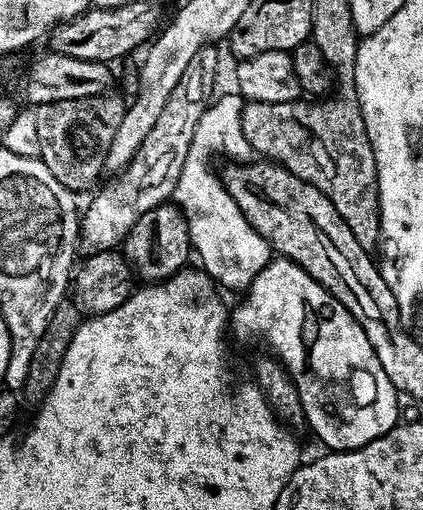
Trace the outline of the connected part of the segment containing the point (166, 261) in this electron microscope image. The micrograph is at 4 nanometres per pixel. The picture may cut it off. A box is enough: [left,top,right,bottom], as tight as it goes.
[121,203,193,282]

